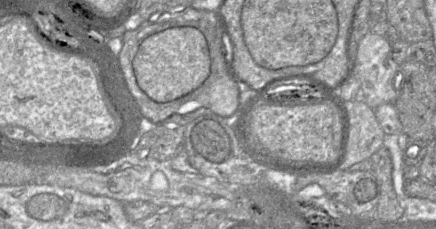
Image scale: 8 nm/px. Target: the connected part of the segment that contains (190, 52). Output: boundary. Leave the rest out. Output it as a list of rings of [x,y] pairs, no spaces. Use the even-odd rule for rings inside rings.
[[[172,27],[144,39],[133,59],[133,70],[141,90],[153,101],[166,103],[199,88],[209,77],[211,57],[209,45],[193,27]]]

